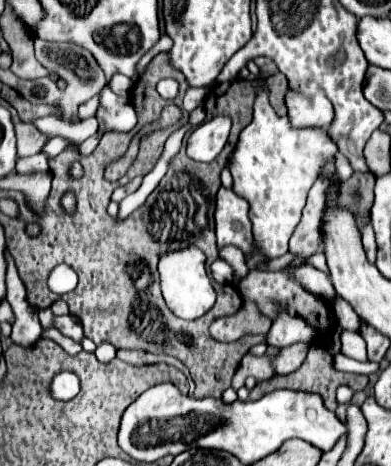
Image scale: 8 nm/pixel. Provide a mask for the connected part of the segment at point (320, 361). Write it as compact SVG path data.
M311 345L309 347L309 353L307 353L307 359L303 361L303 365L289 373L289 375L275 375L271 379L265 379L265 381L259 381L255 385L255 389L251 389L249 393L249 399L259 399L263 397L265 393L273 391L273 389L297 389L297 391L311 391L311 393L319 393L325 401L325 407L329 411L335 411L337 409L337 401L335 401L335 389L339 385L349 385L353 391L363 391L369 383L369 377L367 375L357 375L357 373L345 373L345 371L337 371L333 367L333 355L327 353L321 345Z

